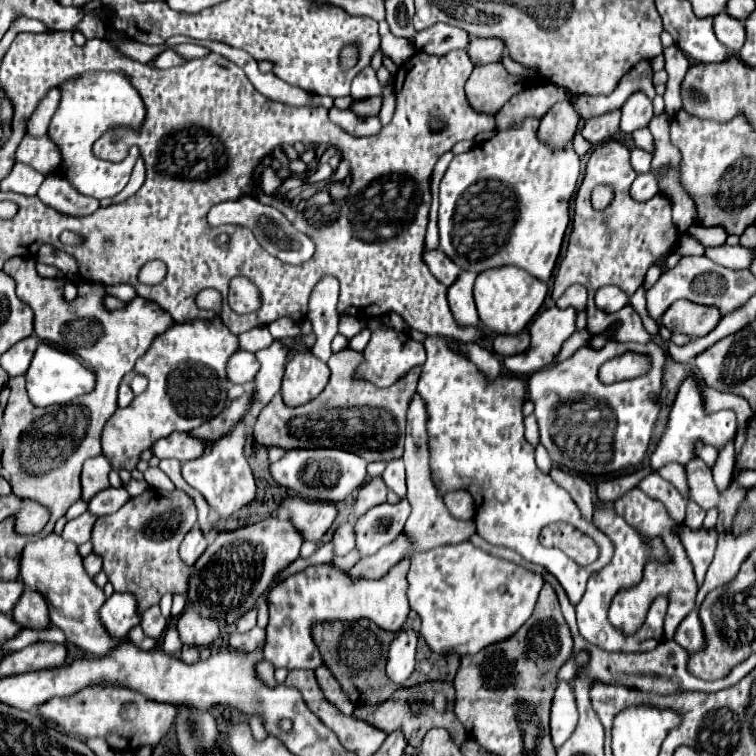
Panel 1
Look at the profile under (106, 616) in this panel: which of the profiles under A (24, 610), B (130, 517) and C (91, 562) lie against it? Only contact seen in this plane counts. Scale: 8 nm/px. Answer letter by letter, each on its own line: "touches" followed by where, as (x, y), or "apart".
A: apart
B: touches (133, 597)
C: apart

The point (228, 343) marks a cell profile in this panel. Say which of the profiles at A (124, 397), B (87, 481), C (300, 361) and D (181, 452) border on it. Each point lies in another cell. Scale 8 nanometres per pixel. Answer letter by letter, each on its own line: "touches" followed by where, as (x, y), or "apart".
A: touches (128, 405)
B: touches (108, 460)
C: apart
D: touches (168, 435)

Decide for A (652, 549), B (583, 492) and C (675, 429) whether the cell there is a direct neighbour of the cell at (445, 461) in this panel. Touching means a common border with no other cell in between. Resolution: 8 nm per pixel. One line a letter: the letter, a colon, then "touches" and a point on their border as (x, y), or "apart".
A: touches (603, 566)
B: touches (570, 496)
C: apart

